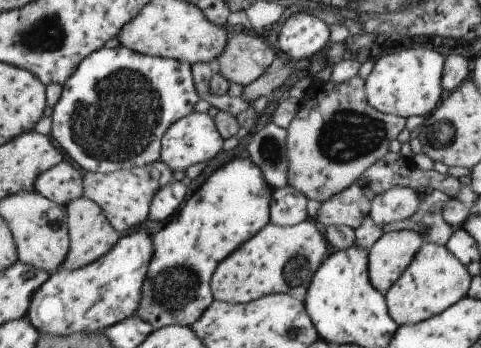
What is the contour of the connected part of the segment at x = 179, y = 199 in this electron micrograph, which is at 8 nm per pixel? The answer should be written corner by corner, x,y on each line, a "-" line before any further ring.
176,181
171,185
162,187
151,204
149,220
154,222
171,220
184,206
186,196
188,196
188,188
182,182

